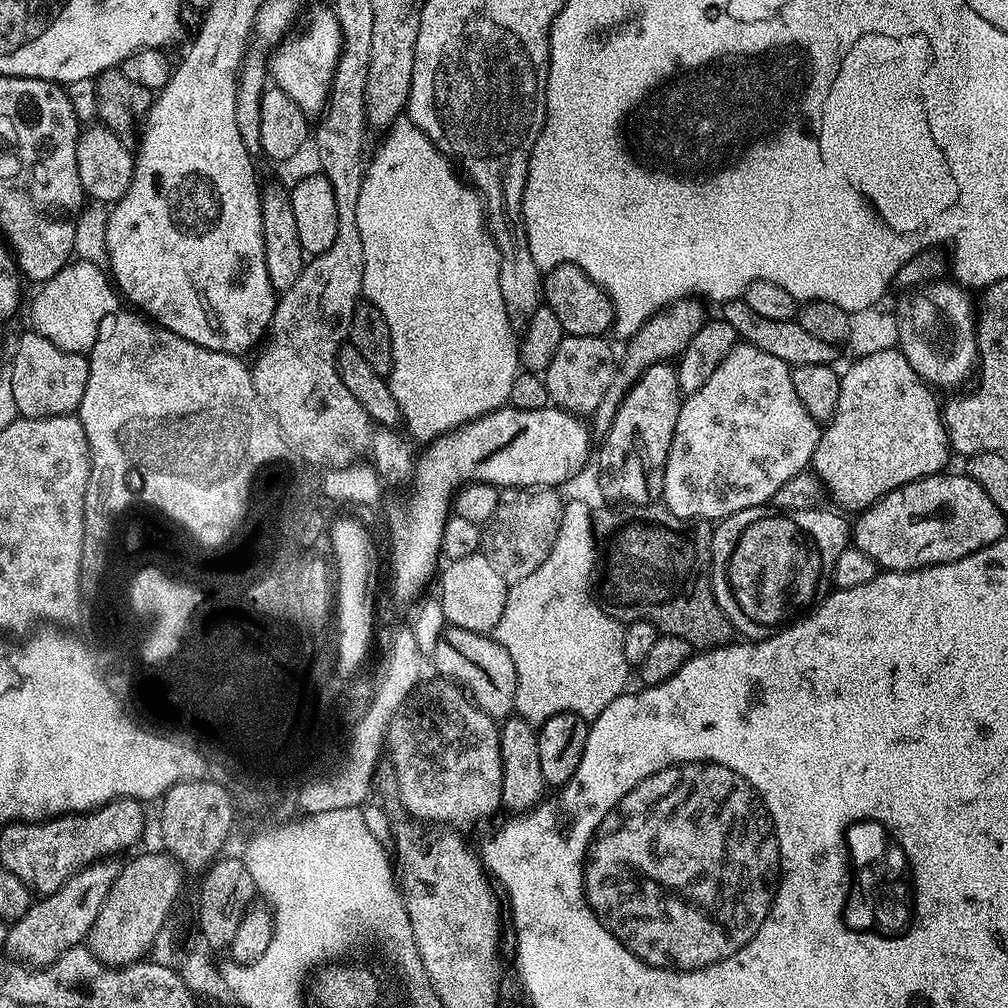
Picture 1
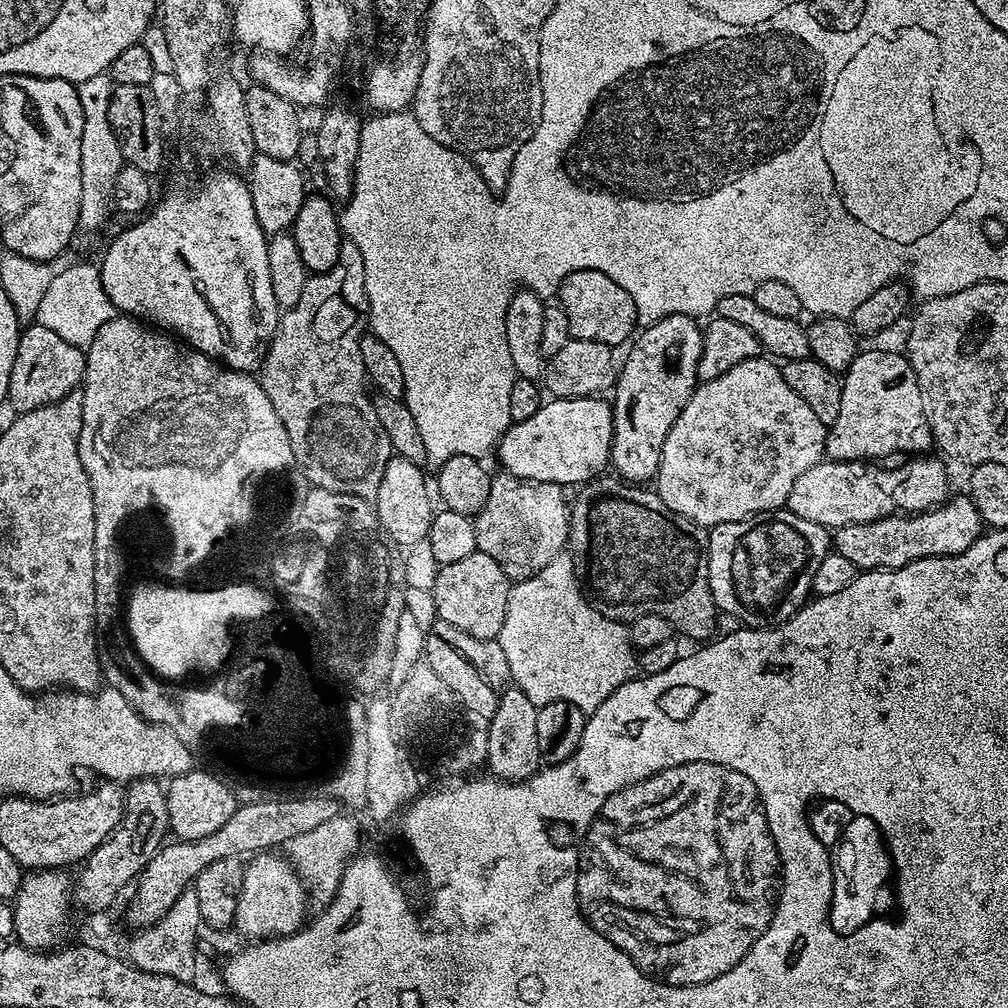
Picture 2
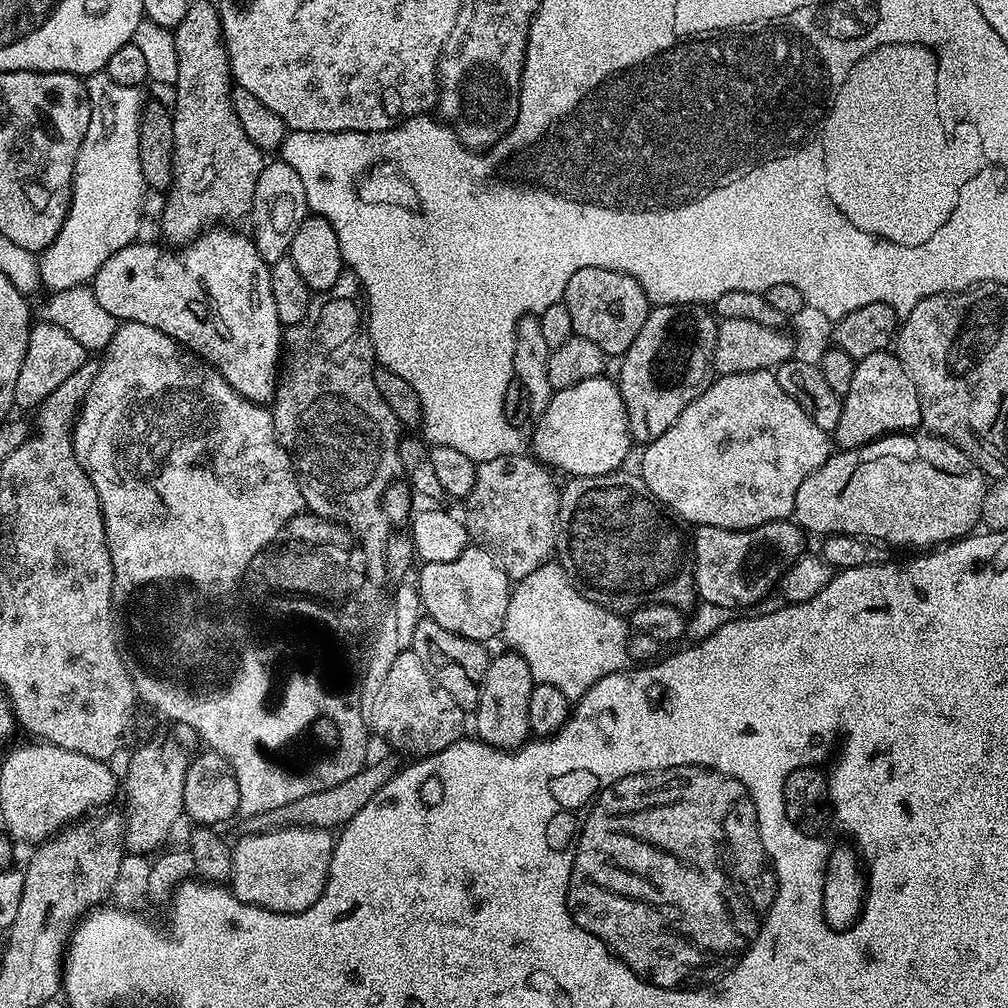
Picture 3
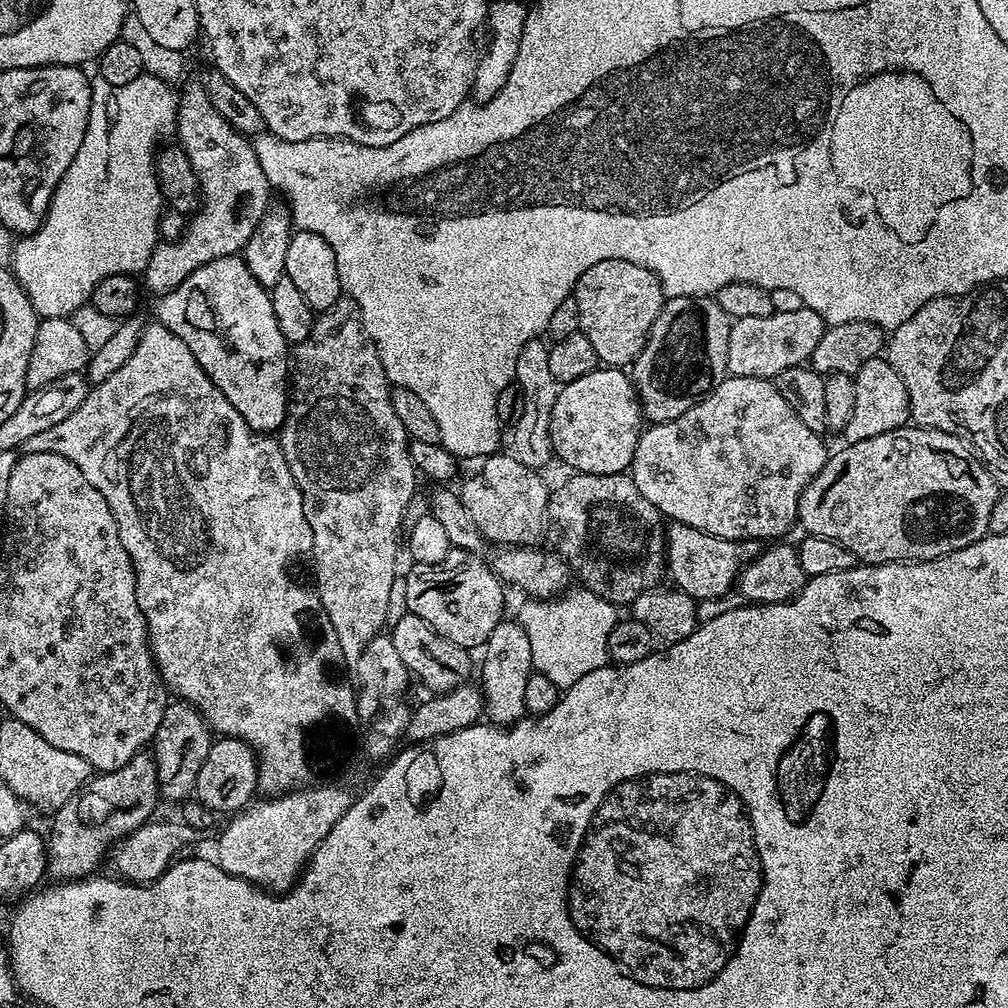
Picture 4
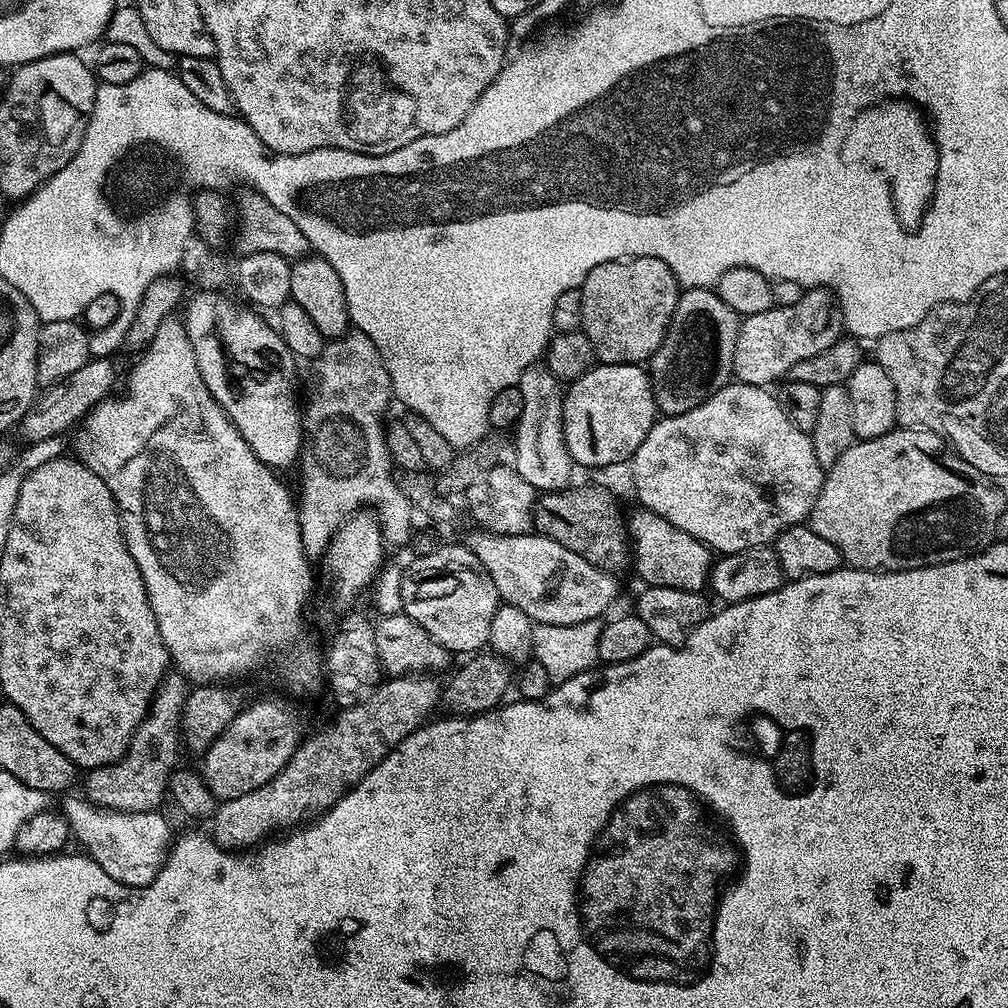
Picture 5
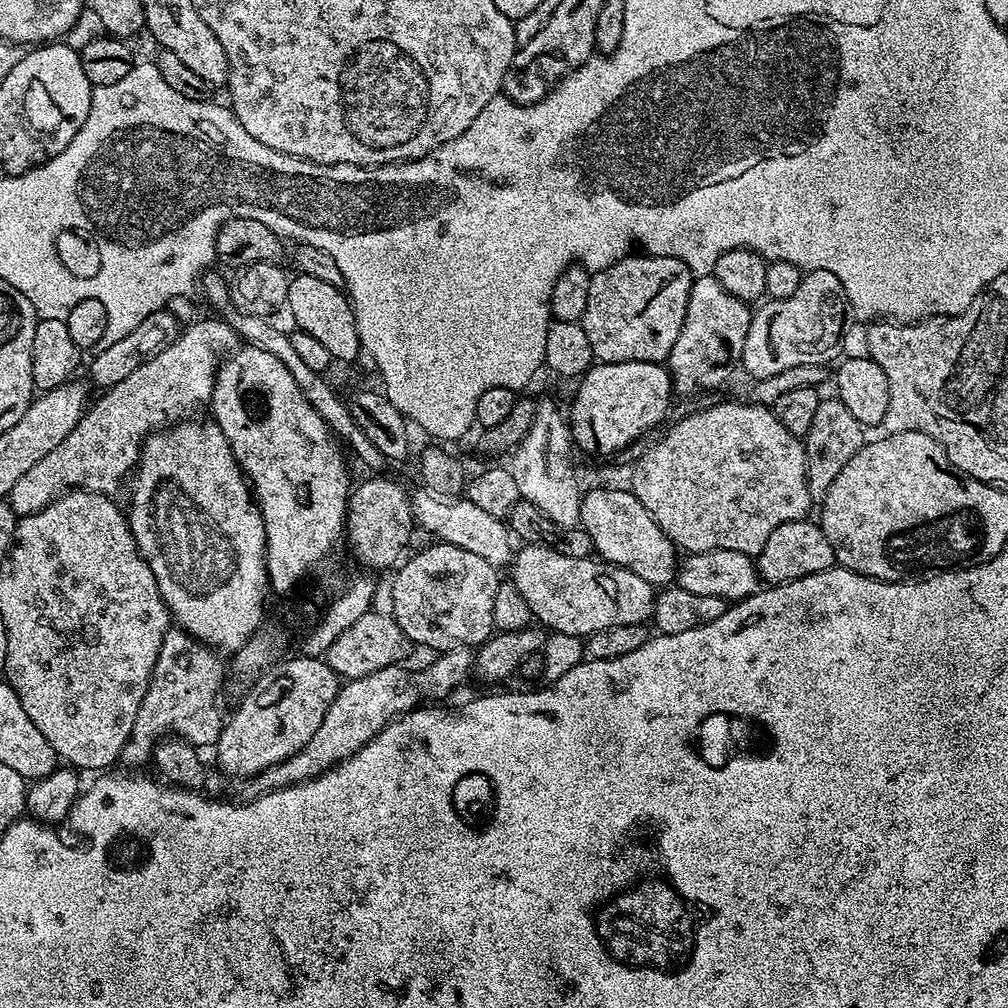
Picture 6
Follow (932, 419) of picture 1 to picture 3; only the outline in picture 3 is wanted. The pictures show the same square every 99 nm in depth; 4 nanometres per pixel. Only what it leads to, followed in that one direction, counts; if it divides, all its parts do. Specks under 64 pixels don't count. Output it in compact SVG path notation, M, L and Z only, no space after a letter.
M880 351L857 360L850 390L842 399L842 418L838 418L834 433L835 443L841 449L860 448L882 436L904 434L921 427L920 399L914 390L914 382L910 382L904 363L891 351Z

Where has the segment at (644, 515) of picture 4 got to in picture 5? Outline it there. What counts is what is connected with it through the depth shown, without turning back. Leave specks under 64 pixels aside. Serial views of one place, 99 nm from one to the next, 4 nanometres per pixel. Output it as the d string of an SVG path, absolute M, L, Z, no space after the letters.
M575 488L546 492L537 499L534 513L535 531L541 536L554 538L554 542L562 542L566 550L574 550L574 554L586 558L586 562L596 564L603 572L620 574L620 571L624 567L627 569L630 564L630 541L625 521L622 516L620 520L619 514L616 513L615 498L604 488Z

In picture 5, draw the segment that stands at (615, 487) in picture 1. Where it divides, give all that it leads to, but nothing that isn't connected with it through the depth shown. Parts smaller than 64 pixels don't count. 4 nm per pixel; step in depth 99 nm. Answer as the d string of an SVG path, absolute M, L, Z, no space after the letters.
M712 288L681 291L680 301L662 338L662 346L650 361L652 393L657 409L664 416L686 414L710 398L733 379L734 346L738 342L741 316Z

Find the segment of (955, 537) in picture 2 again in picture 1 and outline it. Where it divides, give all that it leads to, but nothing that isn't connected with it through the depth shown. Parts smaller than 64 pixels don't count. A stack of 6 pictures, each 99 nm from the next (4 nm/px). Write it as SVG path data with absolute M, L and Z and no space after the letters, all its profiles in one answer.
M937 474L915 480L894 489L881 500L863 509L855 517L856 524L854 520L851 525L851 543L862 550L862 554L874 558L881 569L889 572L913 572L916 568L929 568L935 564L949 564L958 558L966 558L1002 539L1006 535L1006 514L998 510L994 502L990 502L986 490L982 490L982 486L978 486L978 482L974 482L967 474L948 475Z

